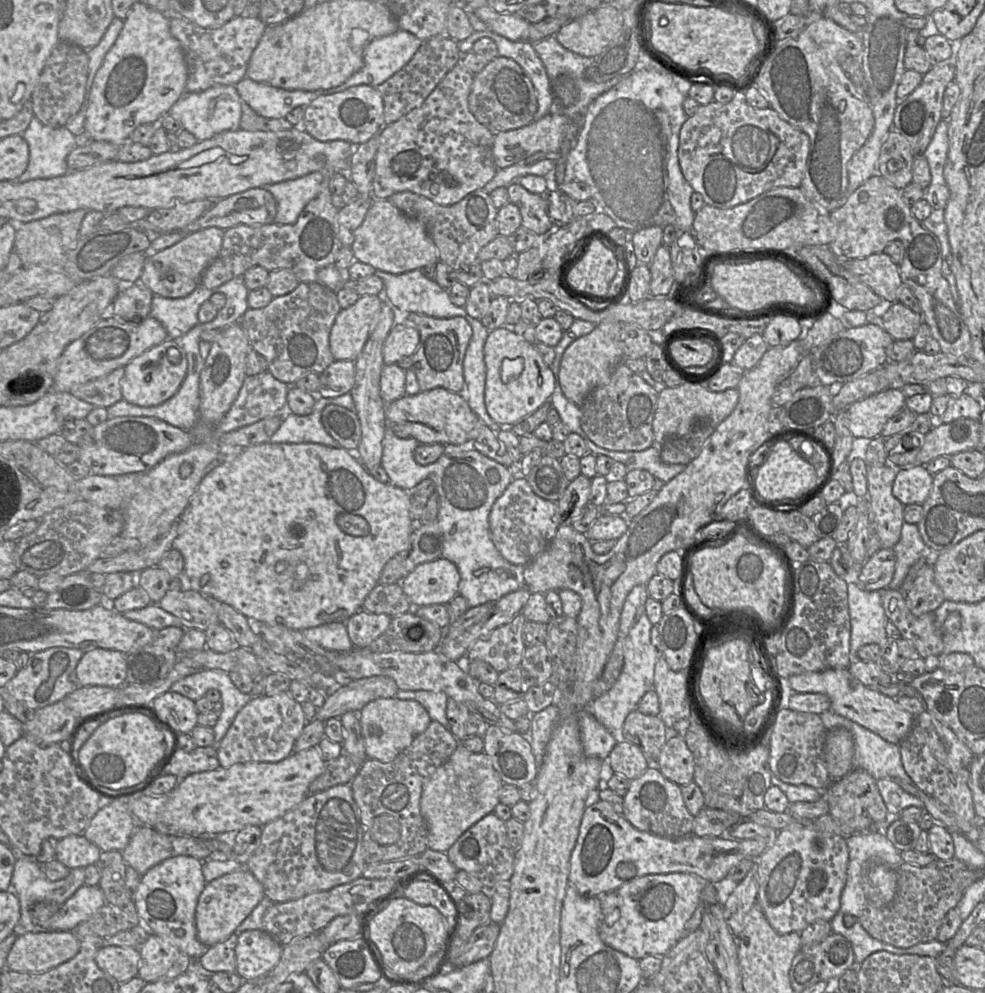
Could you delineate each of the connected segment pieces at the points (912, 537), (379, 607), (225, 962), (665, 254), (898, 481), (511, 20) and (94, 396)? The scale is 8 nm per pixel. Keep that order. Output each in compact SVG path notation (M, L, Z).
M903 523L900 540L893 549L896 566L889 588L900 589L910 568L928 553L917 524Z
M401 583L377 584L363 601L361 610L395 617L413 609Z
M233 933L224 942L208 947L198 959L199 964L208 975L215 972L236 972L235 948L238 935Z
M660 245L652 262L649 264L651 273L650 297L669 297L676 283L673 274L670 246Z
M924 465L900 468L892 486L892 494L904 506L922 505L930 495L934 475Z
M489 5L469 11L486 23L489 30L511 41L528 41L530 23L516 13L497 12Z
M124 367L118 368L102 378L75 386L70 393L95 407L108 408L123 399L120 382L124 372Z

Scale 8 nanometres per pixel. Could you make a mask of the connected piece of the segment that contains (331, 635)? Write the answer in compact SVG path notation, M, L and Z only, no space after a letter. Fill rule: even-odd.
M342 621L329 622L301 632L310 641L330 651L349 651L354 647L346 623Z

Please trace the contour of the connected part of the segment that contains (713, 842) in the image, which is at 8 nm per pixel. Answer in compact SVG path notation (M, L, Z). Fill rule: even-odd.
M593 798L585 809L578 839L571 854L568 885L573 885L581 896L600 897L618 889L628 881L617 874L617 867L620 863L634 865L637 877L650 874L690 873L698 875L707 883L714 884L725 879L731 869L743 859L758 860L771 843L772 838L763 837L746 840L736 840L729 836L698 837L695 835L677 839L663 838L636 829L623 815L617 814L608 802Z

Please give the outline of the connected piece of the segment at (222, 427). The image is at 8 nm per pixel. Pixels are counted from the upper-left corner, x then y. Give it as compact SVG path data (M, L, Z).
M269 371L246 376L236 400L215 431L224 434L268 417L283 415L289 387Z

